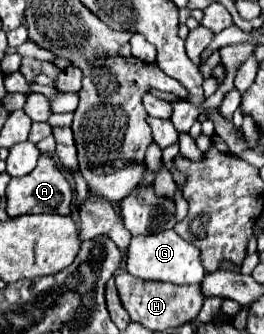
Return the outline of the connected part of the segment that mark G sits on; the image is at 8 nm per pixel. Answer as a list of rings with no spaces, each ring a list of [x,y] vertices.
[[[174,229],[132,237],[126,255],[128,255],[128,259],[126,259],[128,273],[132,273],[138,279],[168,281],[174,285],[190,285],[190,283],[202,283],[202,279],[206,275],[198,247],[194,247],[192,243],[178,237],[174,233]]]

